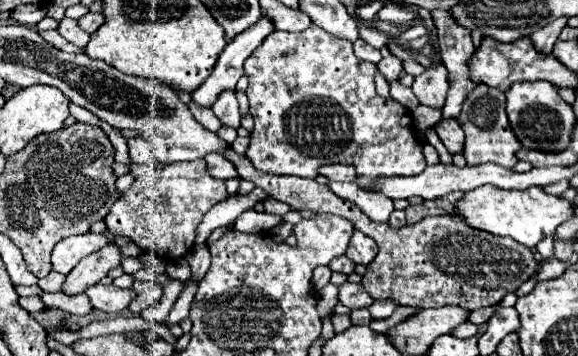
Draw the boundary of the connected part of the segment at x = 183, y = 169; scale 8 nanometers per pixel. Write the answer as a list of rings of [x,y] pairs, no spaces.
[[[205,160],[181,162],[181,164],[149,164],[139,166],[131,164],[131,174],[135,174],[135,182],[131,188],[113,204],[105,218],[107,230],[105,234],[87,232],[83,236],[73,236],[61,240],[51,254],[51,264],[55,272],[69,274],[79,260],[97,252],[99,248],[114,242],[115,234],[131,238],[143,252],[157,254],[163,260],[175,260],[187,254],[187,250],[195,242],[195,228],[201,224],[203,216],[221,200],[227,198],[225,182],[213,180],[207,172]]]

